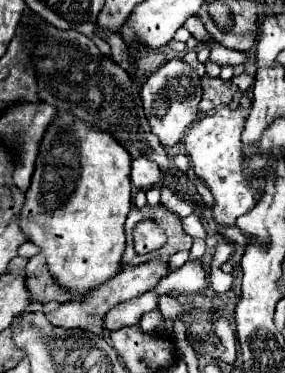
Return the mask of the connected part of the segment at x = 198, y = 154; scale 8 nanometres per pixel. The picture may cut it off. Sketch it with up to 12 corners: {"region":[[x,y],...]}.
{"region":[[232,107],[194,121],[182,141],[227,227],[262,195],[246,175],[246,117]]}

